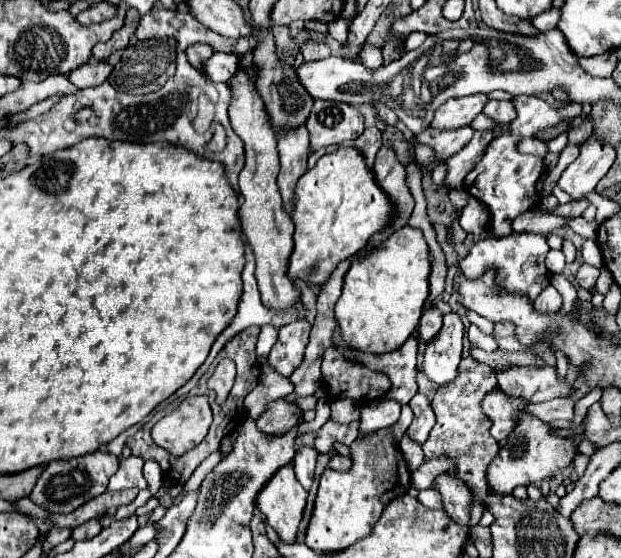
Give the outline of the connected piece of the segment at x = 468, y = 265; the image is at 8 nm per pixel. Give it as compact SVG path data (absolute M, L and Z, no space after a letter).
M523 232L523 234L509 234L503 238L489 236L485 240L477 242L471 248L471 252L463 260L459 260L459 268L463 270L463 274L469 280L481 278L485 272L493 272L495 286L499 290L509 292L509 294L525 294L529 298L529 302L533 302L545 290L545 286L549 284L549 278L551 278L549 270L543 264L547 252L549 252L547 240L545 240L545 236L539 236L539 234Z

